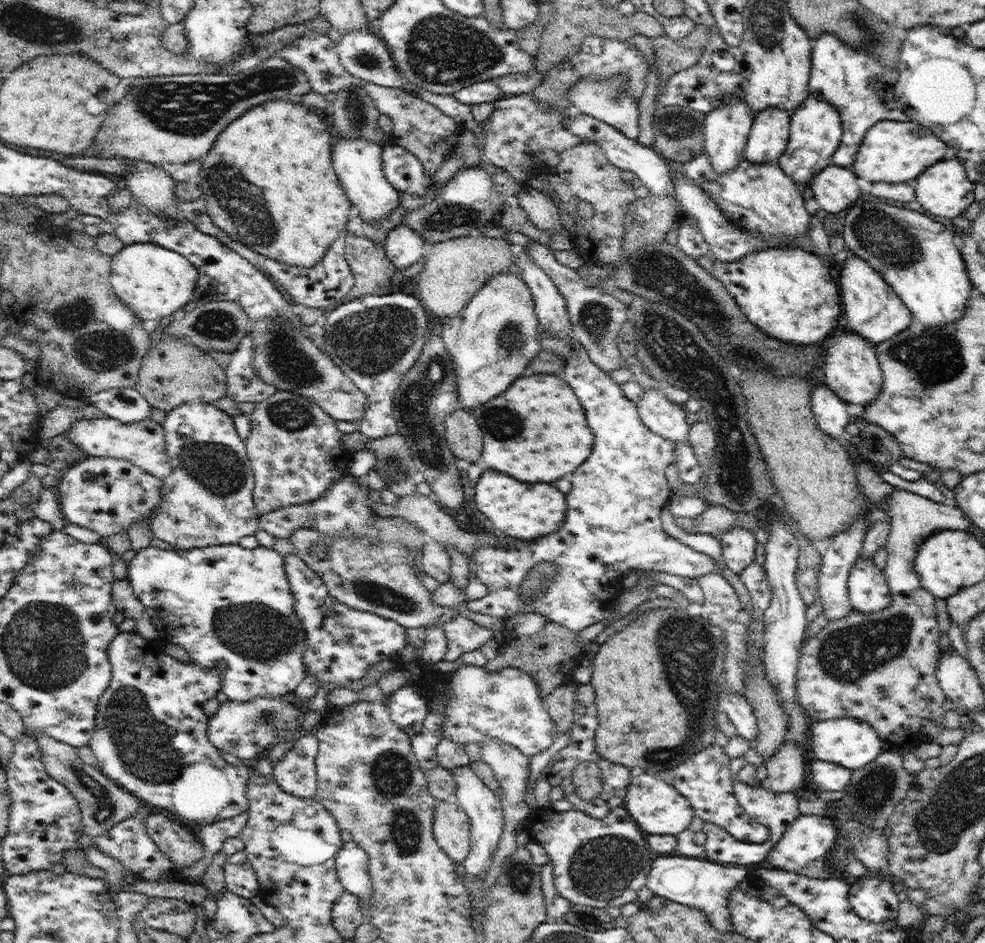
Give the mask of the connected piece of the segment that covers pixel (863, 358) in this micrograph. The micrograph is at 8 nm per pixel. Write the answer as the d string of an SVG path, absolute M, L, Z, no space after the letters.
M844 322L841 328L845 330L844 336L834 345L826 347L822 353L824 358L825 384L842 400L850 404L868 406L872 404L882 387L883 372L881 371L874 345L870 344L863 336L846 327Z

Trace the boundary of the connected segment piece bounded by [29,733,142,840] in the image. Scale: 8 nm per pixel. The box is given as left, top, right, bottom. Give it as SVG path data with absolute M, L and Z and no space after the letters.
M30 733L30 736L40 745L40 760L48 773L76 798L81 812L85 834L92 840L106 834L113 826L134 816L142 807L142 803L134 794L124 791L116 781L107 777L98 767L84 763L79 757L77 748L66 745L42 733Z

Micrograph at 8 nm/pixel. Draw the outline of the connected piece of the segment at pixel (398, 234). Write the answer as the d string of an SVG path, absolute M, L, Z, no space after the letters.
M401 224L390 231L385 241L385 250L396 271L401 271L423 257L424 239L409 226Z

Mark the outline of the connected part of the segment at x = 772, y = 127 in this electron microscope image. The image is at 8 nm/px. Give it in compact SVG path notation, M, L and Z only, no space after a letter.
M777 106L755 113L744 155L750 162L778 161L789 139L791 112Z

